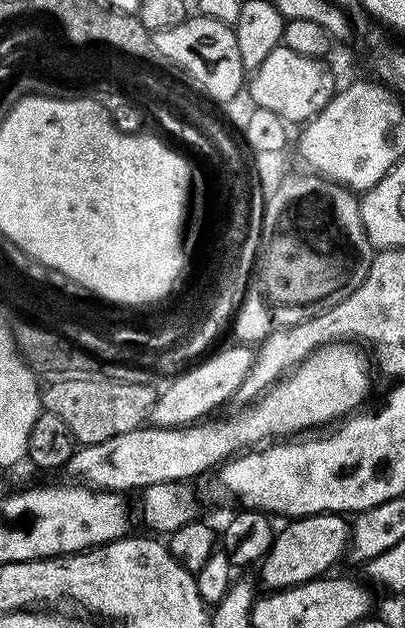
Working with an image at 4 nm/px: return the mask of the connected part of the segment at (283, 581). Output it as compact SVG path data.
M320 512L316 516L301 516L287 521L284 529L272 537L272 545L258 564L258 580L265 589L275 590L310 583L317 577L331 573L340 555L350 548L350 524L343 515L335 512Z

